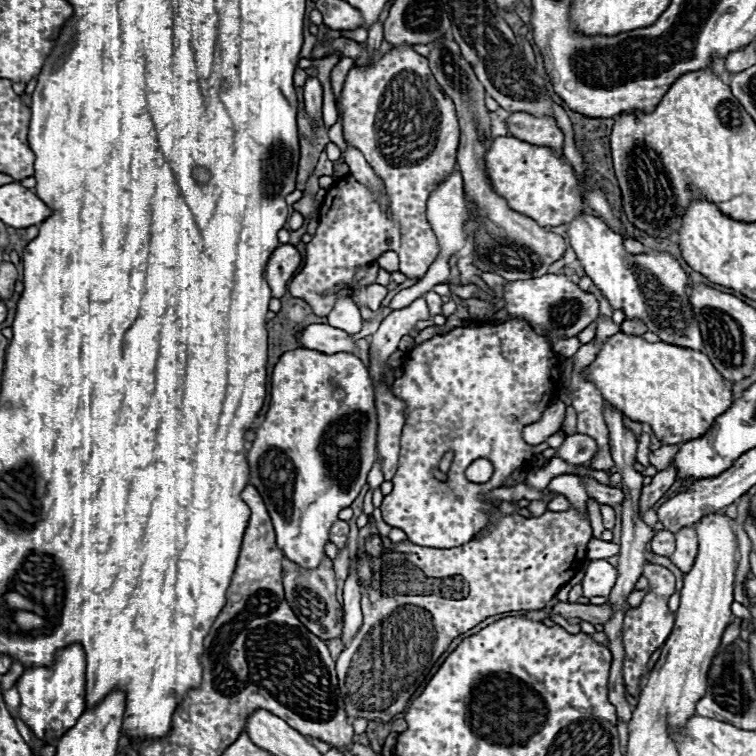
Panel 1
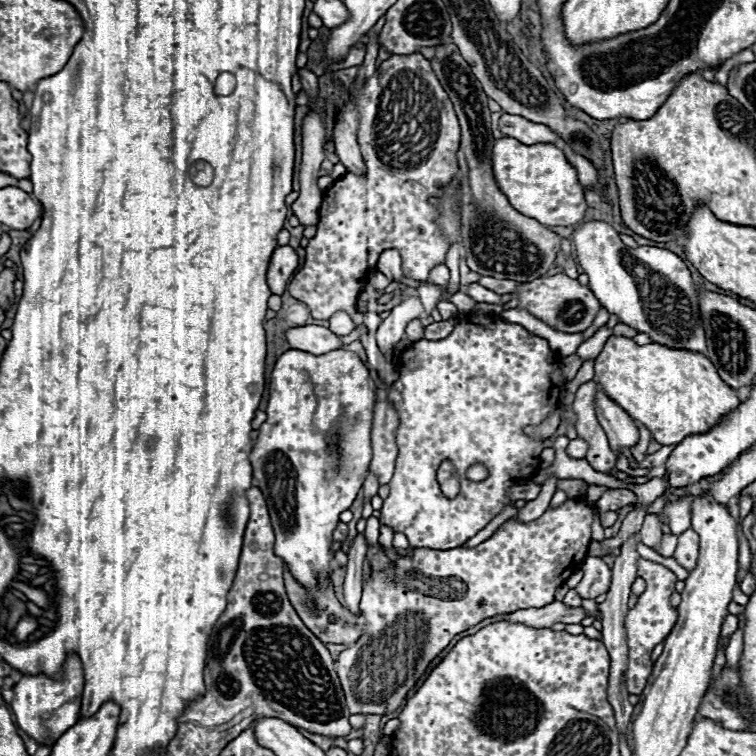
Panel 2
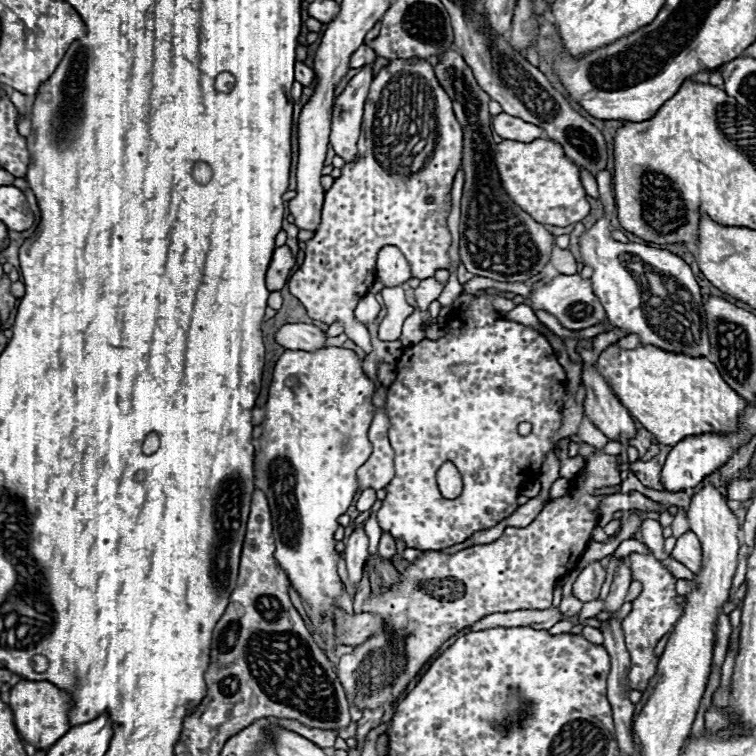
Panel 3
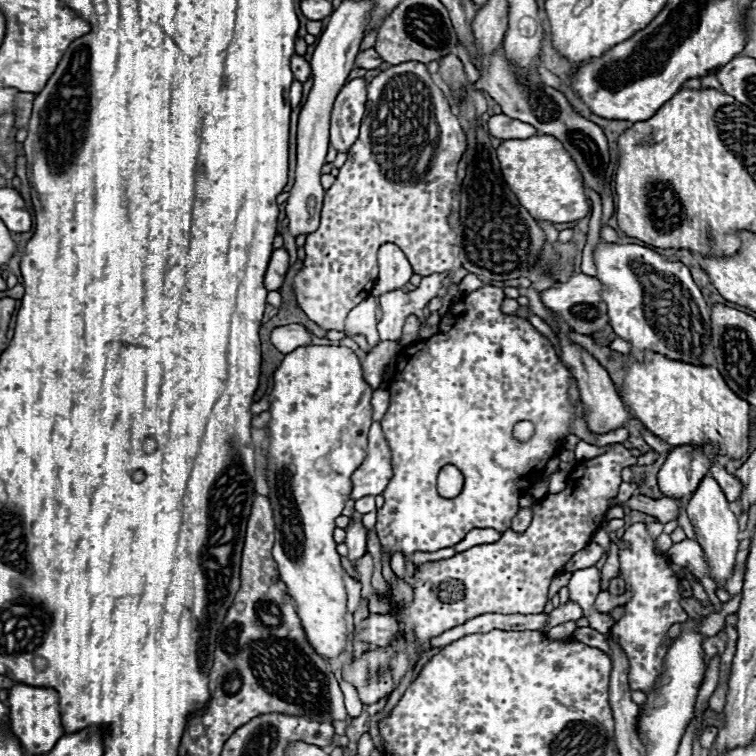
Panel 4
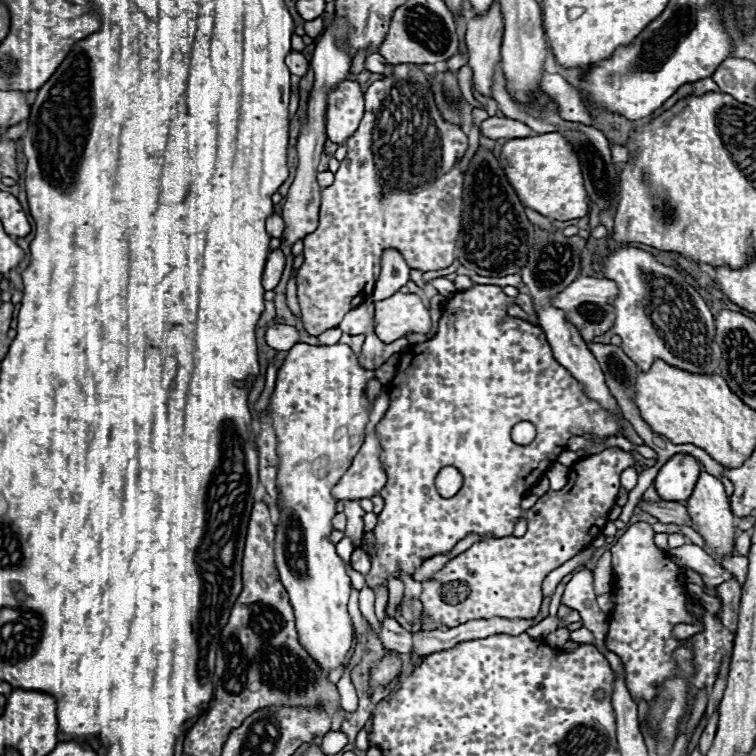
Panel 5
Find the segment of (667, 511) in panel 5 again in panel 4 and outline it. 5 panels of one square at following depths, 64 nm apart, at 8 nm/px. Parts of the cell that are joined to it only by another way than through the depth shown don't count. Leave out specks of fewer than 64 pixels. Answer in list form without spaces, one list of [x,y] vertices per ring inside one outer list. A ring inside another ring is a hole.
[[[634,494],[628,502],[618,502],[616,498],[610,500],[610,508],[614,506],[622,506],[622,508],[630,508],[630,510],[640,510],[644,514],[656,516],[660,522],[670,522],[674,518],[678,518],[678,504],[670,498],[662,498],[662,500],[652,500],[648,496],[642,494]]]

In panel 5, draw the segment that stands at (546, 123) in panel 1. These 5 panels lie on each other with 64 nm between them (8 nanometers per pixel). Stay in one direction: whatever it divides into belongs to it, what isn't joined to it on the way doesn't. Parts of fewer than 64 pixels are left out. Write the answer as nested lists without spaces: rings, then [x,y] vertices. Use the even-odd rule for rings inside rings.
[[[488,118],[480,124],[480,134],[482,136],[488,136],[492,140],[500,140],[500,138],[526,138],[530,136],[530,128],[524,124],[524,122],[518,122],[518,120],[512,120],[512,118]]]

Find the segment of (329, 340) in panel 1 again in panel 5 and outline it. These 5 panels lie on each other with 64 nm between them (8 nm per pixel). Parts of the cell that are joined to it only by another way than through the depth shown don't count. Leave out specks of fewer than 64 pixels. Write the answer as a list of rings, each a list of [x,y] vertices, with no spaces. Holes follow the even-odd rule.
[[[274,324],[266,332],[266,342],[274,350],[288,352],[292,346],[300,342],[300,330],[294,326],[286,326],[286,324]]]

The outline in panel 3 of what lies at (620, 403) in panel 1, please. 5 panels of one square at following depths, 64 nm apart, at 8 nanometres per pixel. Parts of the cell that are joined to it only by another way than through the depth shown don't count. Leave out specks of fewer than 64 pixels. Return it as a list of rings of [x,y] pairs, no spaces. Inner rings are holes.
[[[614,342],[600,354],[596,368],[630,416],[652,432],[658,444],[674,446],[686,436],[738,430],[738,416],[746,402],[720,378],[716,366],[706,358],[674,354],[656,346],[624,350]]]

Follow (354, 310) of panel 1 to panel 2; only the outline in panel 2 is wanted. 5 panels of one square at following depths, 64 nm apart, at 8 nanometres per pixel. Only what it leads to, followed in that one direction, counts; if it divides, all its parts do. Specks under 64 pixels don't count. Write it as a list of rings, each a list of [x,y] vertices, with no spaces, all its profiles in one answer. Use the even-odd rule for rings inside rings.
[[[336,312],[332,318],[330,318],[330,330],[332,332],[336,332],[336,334],[340,334],[340,336],[346,336],[346,334],[350,334],[350,332],[354,332],[354,328],[356,328],[356,324],[352,322],[352,318],[346,314],[346,312]]]

